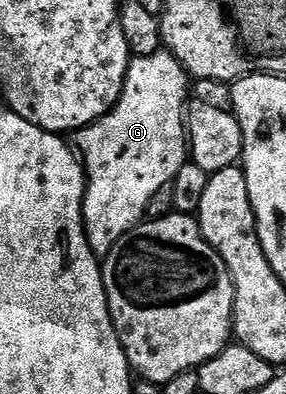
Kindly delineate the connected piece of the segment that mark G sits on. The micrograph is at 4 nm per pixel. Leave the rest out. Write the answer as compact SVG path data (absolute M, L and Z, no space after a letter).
M162 49L153 55L134 56L116 105L101 119L76 132L75 147L85 168L85 236L98 257L109 255L113 246L146 218L148 202L153 195L163 186L173 183L180 167L187 162L184 116L190 91L190 76L170 51Z

